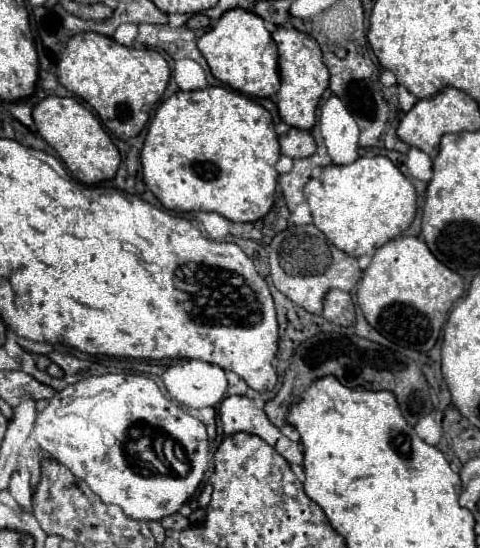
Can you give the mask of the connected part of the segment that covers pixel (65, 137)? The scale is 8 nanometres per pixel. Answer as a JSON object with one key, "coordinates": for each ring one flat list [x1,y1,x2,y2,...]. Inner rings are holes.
{"coordinates":[[47,97,33,107,33,121,39,135,59,153,73,177,83,185,97,185,101,181,111,181,117,175,121,155,113,145,111,137,105,133,93,111,81,105,73,97]]}

